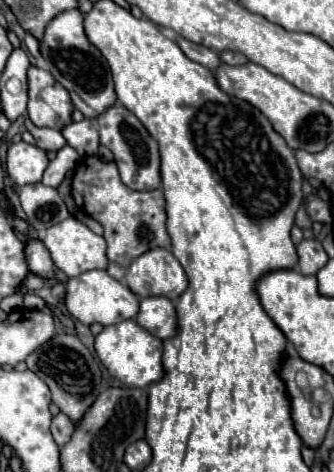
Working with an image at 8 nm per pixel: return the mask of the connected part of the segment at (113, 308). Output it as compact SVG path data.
M87 271L81 273L79 277L69 279L65 285L65 305L67 311L81 323L91 325L91 323L101 323L101 325L113 325L125 319L135 319L139 313L139 297L121 281L113 279L107 271Z

